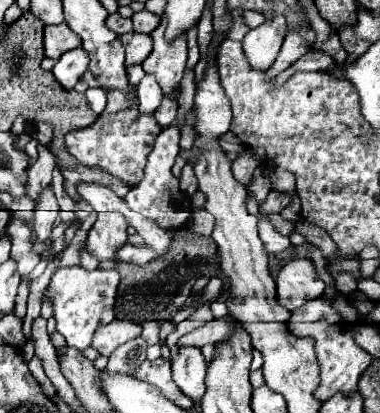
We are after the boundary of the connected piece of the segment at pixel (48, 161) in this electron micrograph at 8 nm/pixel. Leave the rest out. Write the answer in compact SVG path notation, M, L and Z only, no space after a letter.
M39 146L39 160L29 168L29 180L27 180L27 196L35 202L39 194L51 184L55 168L55 156L51 156L47 146Z

